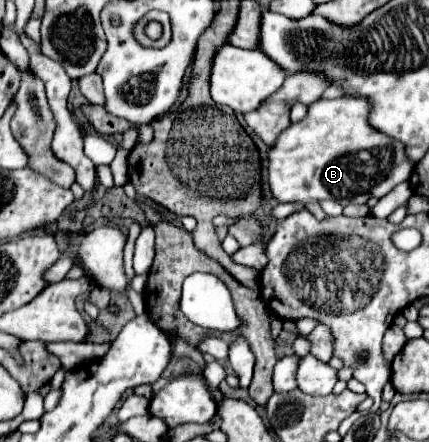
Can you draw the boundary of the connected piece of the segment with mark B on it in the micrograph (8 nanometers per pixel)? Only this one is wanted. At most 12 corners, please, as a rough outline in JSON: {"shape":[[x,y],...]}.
{"shape":[[367,100],[311,104],[267,152],[277,202],[367,202],[407,182]]}

